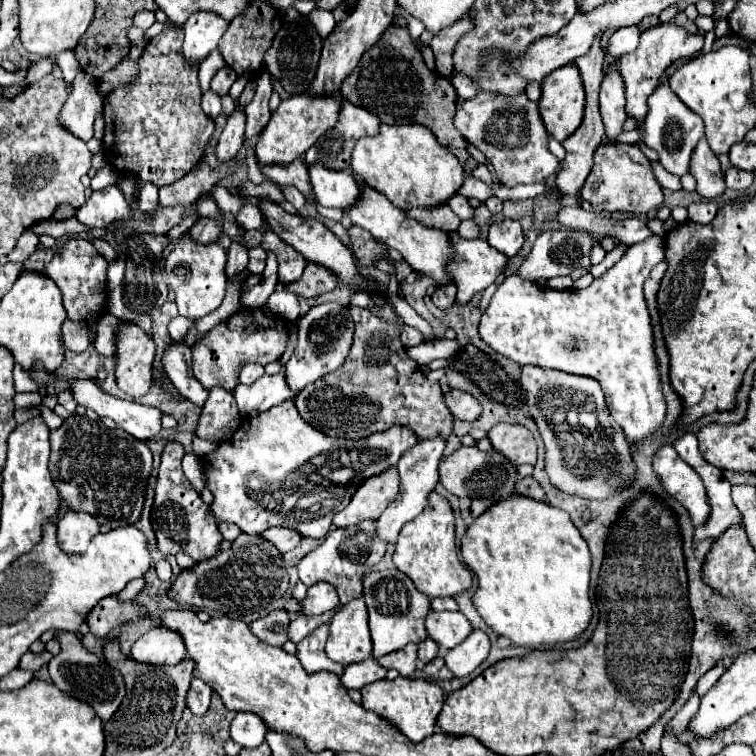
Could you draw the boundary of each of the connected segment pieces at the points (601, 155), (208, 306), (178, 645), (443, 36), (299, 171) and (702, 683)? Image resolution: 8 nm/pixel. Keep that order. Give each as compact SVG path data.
M611 142L611 144L599 144L599 148L595 150L595 166L585 180L581 198L605 212L647 214L649 210L659 208L663 204L663 190L655 180L649 160L639 150L637 144Z
M185 236L173 252L167 256L165 272L169 278L169 286L177 296L179 314L191 320L199 320L219 308L225 298L227 288L227 274L225 274L225 260L227 254L219 242L211 242L209 246L197 246L193 238Z
M161 626L151 628L143 634L131 648L131 658L143 664L157 664L157 666L175 666L185 658L185 644L181 636L173 630L165 630Z
M459 18L457 22L453 22L451 26L443 28L441 32L437 32L433 36L433 40L429 42L431 50L435 50L435 60L437 60L437 72L447 76L453 72L453 46L457 42L457 38L461 36L461 32L465 32L465 26L469 26L469 22L465 22L465 18Z
M295 160L293 164L287 166L261 166L261 170L279 186L295 186L307 200L315 200L309 170L303 160Z
M715 666L715 668L711 668L709 672L705 672L705 674L697 680L695 692L697 692L699 696L707 694L707 690L717 682L717 678L721 678L721 674L723 674L723 672L725 672L725 668L723 668L723 666Z

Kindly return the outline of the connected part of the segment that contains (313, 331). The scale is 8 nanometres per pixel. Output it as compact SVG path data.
M335 302L313 306L303 318L299 318L299 344L293 356L285 362L287 386L295 394L299 394L307 384L337 370L345 362L351 342L353 342L353 320L349 316L347 306L339 306Z

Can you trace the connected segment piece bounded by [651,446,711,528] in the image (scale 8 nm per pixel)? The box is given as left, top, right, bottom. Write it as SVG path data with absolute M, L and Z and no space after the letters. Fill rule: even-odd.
M661 446L651 456L655 476L661 480L665 494L675 498L691 516L691 524L703 526L711 514L709 498L701 476L685 464L673 446Z

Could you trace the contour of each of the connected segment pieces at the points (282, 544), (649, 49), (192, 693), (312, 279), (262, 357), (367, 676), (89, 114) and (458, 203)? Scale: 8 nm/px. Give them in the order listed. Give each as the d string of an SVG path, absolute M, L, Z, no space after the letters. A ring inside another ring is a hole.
M267 528L261 538L265 538L267 542L275 544L279 552L287 552L291 548L295 548L301 542L301 534L289 530L289 528Z
M659 24L653 28L647 28L641 34L641 42L635 52L629 52L619 58L619 72L625 82L627 90L627 114L635 116L641 124L645 120L645 102L649 94L655 90L661 74L679 58L687 58L697 54L703 48L703 36L689 34L685 28L679 28L675 24Z
M193 678L191 680L191 688L187 692L187 708L197 714L197 716L203 716L209 708L209 702L211 702L211 694L213 690L201 680L201 678Z
M309 262L305 268L305 274L297 282L287 284L285 288L301 298L317 298L325 292L335 290L335 286L337 286L337 278L333 278L333 274L329 274L329 270Z
M247 308L245 312L237 312L233 320L235 324L229 324L231 320L219 324L193 346L193 374L207 390L213 386L223 386L225 390L233 392L239 384L239 370L243 364L255 362L265 366L273 360L279 360L285 352L287 330L279 320L269 320L259 308ZM251 318L259 320L261 324L257 324L255 328L247 328L247 320Z
M367 658L367 660L361 660L361 662L347 664L345 672L341 676L341 682L343 682L345 688L361 690L365 684L383 680L385 674L387 674L387 670L381 668L375 658Z
M79 72L73 80L73 90L61 108L59 124L75 134L77 138L83 138L85 142L93 138L93 122L95 116L103 112L103 98L97 92L97 80L89 78L89 74Z
M461 194L451 196L447 204L449 204L449 208L451 208L461 220L465 220L465 218L473 218L473 216L475 216L475 208L471 208L469 202L467 202L467 198L461 196Z

